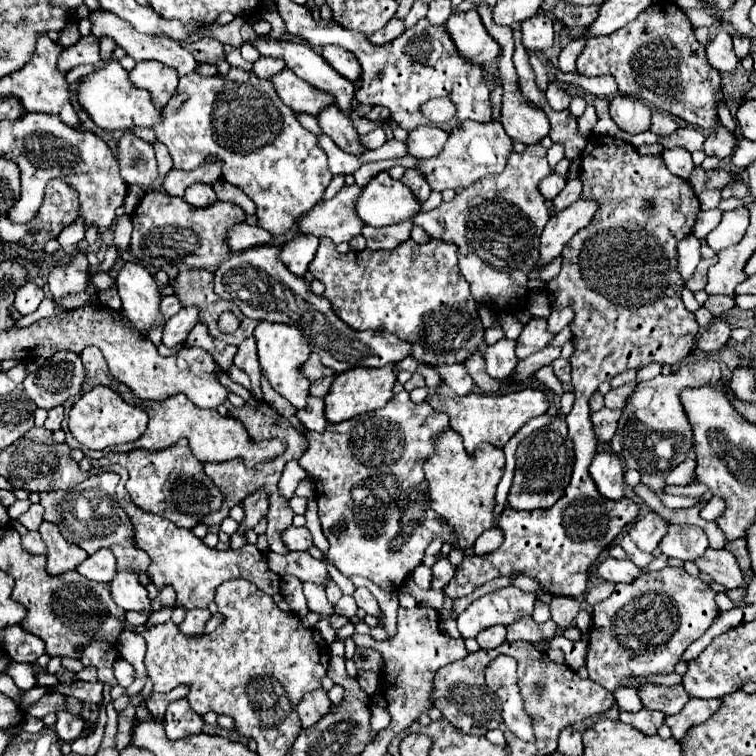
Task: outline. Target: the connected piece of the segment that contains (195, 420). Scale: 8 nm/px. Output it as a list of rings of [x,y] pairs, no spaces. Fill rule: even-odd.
[[[175,394],[175,398],[169,398],[165,402],[149,402],[149,426],[145,434],[135,444],[123,444],[121,452],[129,452],[135,448],[165,450],[179,438],[189,440],[193,456],[201,462],[225,462],[229,458],[243,458],[247,466],[255,466],[257,462],[275,456],[275,444],[271,440],[253,442],[239,420],[221,416],[217,410],[203,410],[195,406],[185,394]]]

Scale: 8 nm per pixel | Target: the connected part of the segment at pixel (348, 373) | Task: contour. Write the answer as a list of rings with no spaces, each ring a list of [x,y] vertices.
[[[395,364],[383,368],[351,368],[335,376],[329,394],[325,396],[325,416],[329,422],[337,424],[341,420],[351,420],[353,416],[377,410],[393,398],[393,386],[397,382]]]

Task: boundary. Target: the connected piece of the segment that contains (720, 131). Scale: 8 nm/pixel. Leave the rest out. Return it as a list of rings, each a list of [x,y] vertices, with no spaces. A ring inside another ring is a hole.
[[[723,124],[715,126],[715,128],[711,130],[711,134],[707,136],[705,144],[703,144],[707,156],[719,156],[719,158],[731,156],[733,150],[735,150],[735,146],[737,146],[735,132],[729,132]]]

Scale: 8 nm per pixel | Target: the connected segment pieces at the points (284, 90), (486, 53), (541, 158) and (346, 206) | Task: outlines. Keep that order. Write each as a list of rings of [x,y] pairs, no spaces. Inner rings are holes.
[[[283,68],[269,80],[273,82],[283,104],[289,106],[293,112],[307,112],[307,114],[317,116],[321,108],[333,104],[333,98],[329,98],[329,94],[321,94],[321,90],[313,90],[313,86],[297,78],[293,70]]]
[[[477,10],[453,14],[447,20],[447,32],[451,34],[459,54],[469,58],[471,62],[485,64],[501,54],[499,44],[485,30]]]
[[[537,142],[521,154],[513,152],[501,174],[479,178],[451,202],[443,202],[439,208],[413,220],[429,236],[457,246],[459,270],[469,282],[475,302],[491,308],[495,314],[519,314],[527,308],[529,272],[539,262],[539,236],[551,218],[539,192],[539,182],[549,174],[547,148]]]
[[[357,184],[343,186],[335,198],[317,202],[317,206],[301,218],[299,230],[305,234],[315,234],[319,238],[327,236],[335,244],[349,242],[351,238],[359,236],[365,226],[365,222],[361,222],[355,212],[359,194],[361,188]]]

